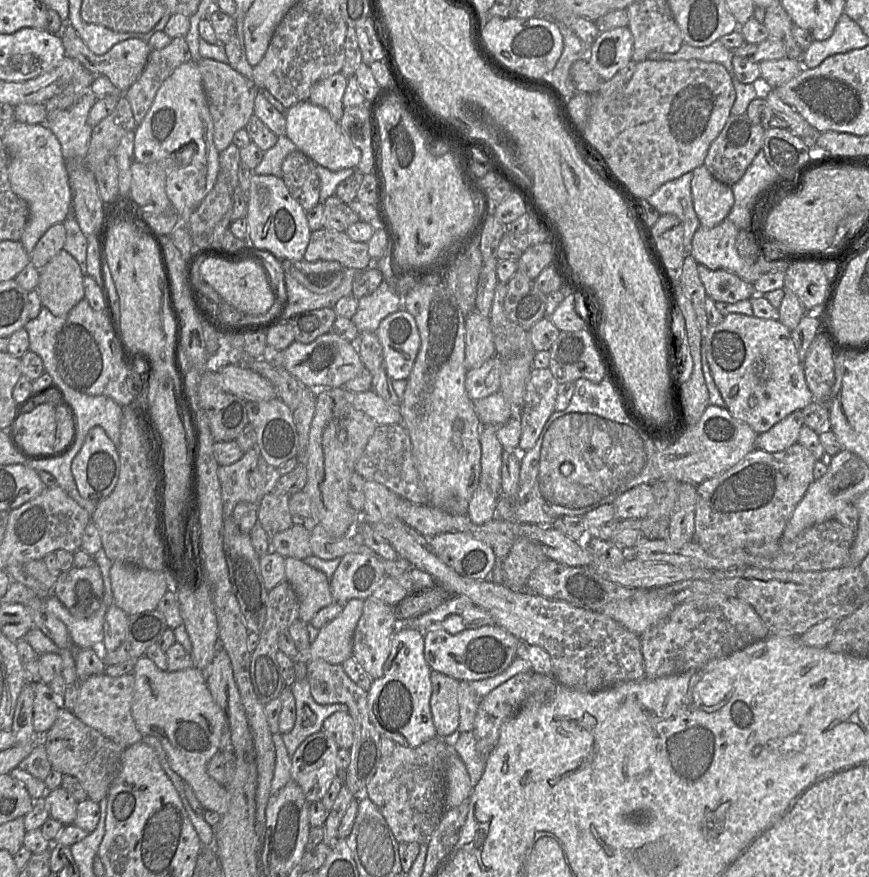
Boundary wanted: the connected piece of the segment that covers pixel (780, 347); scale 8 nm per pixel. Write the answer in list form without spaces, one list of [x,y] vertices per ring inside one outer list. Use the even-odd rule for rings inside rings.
[[[730,313],[719,324],[702,330],[701,348],[705,350],[707,363],[725,407],[734,418],[747,423],[757,434],[768,431],[793,411],[802,410],[814,402],[791,331],[779,320]]]

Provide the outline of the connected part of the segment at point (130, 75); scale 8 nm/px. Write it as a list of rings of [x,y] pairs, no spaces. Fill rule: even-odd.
[[[66,19],[62,21],[60,29],[60,39],[65,49],[65,55],[78,60],[85,68],[94,75],[104,75],[118,87],[122,92],[125,92],[129,87],[141,76],[149,54],[152,49],[148,42],[139,38],[130,38],[114,45],[103,55],[97,55],[91,52],[88,46],[78,35],[76,29]]]

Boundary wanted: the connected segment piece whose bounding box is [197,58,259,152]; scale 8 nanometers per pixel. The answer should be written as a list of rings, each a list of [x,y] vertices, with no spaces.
[[[201,58],[197,61],[209,112],[213,122],[213,141],[219,152],[225,150],[233,140],[234,134],[245,129],[250,117],[254,115],[254,100],[259,92],[252,79],[248,79],[229,63]]]

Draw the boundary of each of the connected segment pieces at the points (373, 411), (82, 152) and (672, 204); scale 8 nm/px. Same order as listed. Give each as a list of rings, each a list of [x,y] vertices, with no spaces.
[[[345,390],[343,397],[355,409],[371,417],[378,425],[402,423],[400,405],[389,404],[372,390],[360,393]]]
[[[88,92],[72,107],[47,113],[44,125],[59,140],[65,161],[86,157],[93,128],[87,123],[87,118],[97,100],[93,93]]]
[[[693,171],[687,172],[664,183],[647,198],[648,202],[661,215],[673,214],[681,221],[684,229],[683,244],[686,254],[690,254],[693,236],[700,227],[691,194],[692,178]]]

